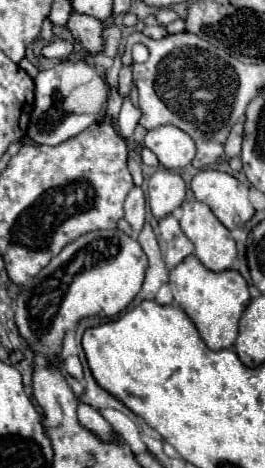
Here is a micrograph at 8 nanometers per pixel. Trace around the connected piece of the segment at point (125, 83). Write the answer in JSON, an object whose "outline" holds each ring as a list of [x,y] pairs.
{"outline":[[[123,66],[121,72],[119,72],[119,94],[121,96],[127,96],[133,88],[133,80],[131,80],[131,68],[129,66]]]}

